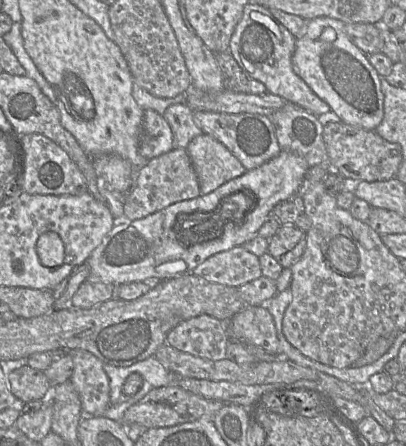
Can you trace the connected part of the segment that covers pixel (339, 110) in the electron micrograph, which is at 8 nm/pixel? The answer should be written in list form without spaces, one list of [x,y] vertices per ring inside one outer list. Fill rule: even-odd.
[[[318,17],[312,20],[307,21],[306,32],[305,34],[296,39],[295,50],[293,52],[291,63],[292,69],[296,75],[298,75],[309,87],[310,89],[324,102],[326,102],[330,108],[332,113],[339,118],[342,122],[359,127],[365,130],[373,130],[379,126],[384,117],[384,95],[381,90],[381,77],[369,62],[368,57],[364,54],[348,37],[344,30],[344,26],[346,24],[340,20],[333,19],[330,17]]]

